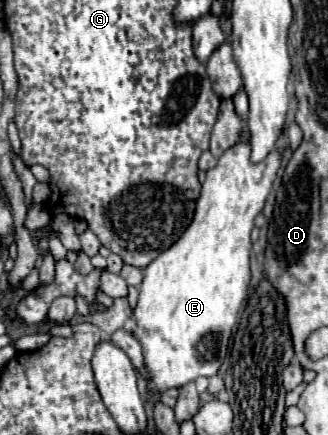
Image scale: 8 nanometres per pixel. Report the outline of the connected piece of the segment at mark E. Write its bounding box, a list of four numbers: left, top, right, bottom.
[134,133,286,401]

